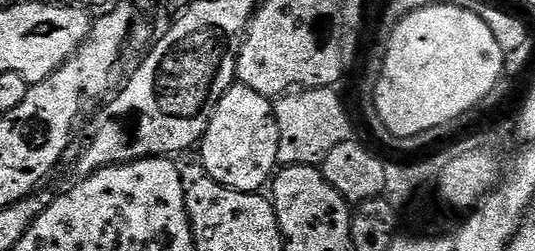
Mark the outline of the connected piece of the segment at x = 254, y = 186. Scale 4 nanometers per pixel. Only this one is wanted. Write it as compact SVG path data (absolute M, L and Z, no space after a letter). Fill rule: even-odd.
M235 82L220 97L214 106L212 117L206 126L206 132L200 140L202 147L202 167L209 178L216 180L220 185L237 191L252 191L255 193L263 190L262 186L271 182L276 168L279 166L278 150L280 149L280 129L274 116L274 103L267 96L256 93L256 89L248 89L243 83Z

